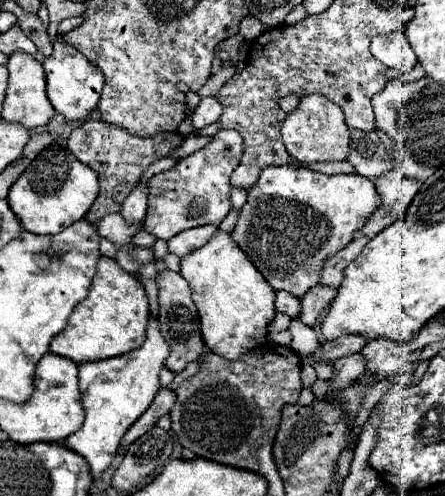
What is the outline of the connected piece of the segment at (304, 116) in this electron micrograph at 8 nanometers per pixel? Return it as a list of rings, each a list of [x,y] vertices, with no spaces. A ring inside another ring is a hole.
[[[306,95],[298,109],[294,109],[282,125],[282,141],[288,155],[298,163],[318,163],[318,161],[346,161],[350,153],[350,131],[344,121],[342,109],[326,99],[324,95]]]

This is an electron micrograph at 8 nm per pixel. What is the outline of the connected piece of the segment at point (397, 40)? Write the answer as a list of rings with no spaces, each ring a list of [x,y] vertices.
[[[404,31],[374,37],[370,43],[370,53],[386,67],[392,67],[400,73],[410,73],[418,63]]]

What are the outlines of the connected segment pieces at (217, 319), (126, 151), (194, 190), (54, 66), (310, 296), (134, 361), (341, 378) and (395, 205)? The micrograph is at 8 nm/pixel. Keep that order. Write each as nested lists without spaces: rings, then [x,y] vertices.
[[[216,231],[212,241],[180,261],[180,275],[192,289],[192,299],[200,315],[200,333],[206,347],[230,361],[260,347],[268,339],[268,325],[276,317],[276,291],[264,281],[244,251],[232,241],[230,233]]]
[[[88,119],[80,127],[72,131],[68,137],[68,151],[80,159],[84,165],[92,167],[98,173],[100,193],[86,213],[86,221],[94,223],[104,219],[110,213],[120,213],[120,205],[128,197],[128,193],[138,185],[142,173],[154,161],[168,157],[176,147],[182,145],[180,133],[158,133],[156,137],[132,137],[124,133],[124,129],[116,129],[116,125],[104,125],[104,121]]]
[[[222,129],[214,135],[214,141],[204,149],[192,153],[178,161],[174,169],[168,173],[158,173],[150,179],[150,195],[148,195],[148,211],[144,227],[148,233],[158,239],[172,239],[176,233],[182,233],[192,227],[202,225],[220,225],[220,221],[230,211],[230,175],[238,167],[242,157],[242,137],[236,131]]]
[[[56,35],[52,45],[54,45],[52,55],[46,57],[42,63],[44,73],[46,73],[48,99],[54,105],[54,109],[60,115],[64,115],[66,119],[86,119],[98,105],[100,91],[104,85],[104,75],[96,65],[92,65],[86,57],[82,57],[82,53],[78,49],[64,43],[60,39],[60,35]]]
[[[316,285],[312,287],[306,297],[302,299],[302,313],[300,313],[300,321],[306,323],[306,325],[314,325],[318,315],[324,313],[324,309],[328,309],[328,305],[334,301],[336,297],[336,289],[328,287],[328,285]]]
[[[150,319],[146,327],[146,341],[136,351],[112,359],[82,363],[78,367],[86,419],[84,425],[64,441],[64,445],[68,445],[90,463],[94,477],[100,477],[100,473],[110,467],[114,455],[118,453],[122,435],[150,407],[152,399],[160,391],[158,373],[164,367],[168,353],[170,349],[160,333],[158,321]]]
[[[354,353],[354,355],[342,357],[332,367],[334,367],[334,375],[330,379],[330,385],[334,391],[342,391],[342,389],[350,387],[360,377],[360,373],[366,367],[366,361],[362,359],[360,353]]]
[[[390,169],[388,173],[380,175],[376,181],[376,191],[382,197],[380,209],[370,217],[370,221],[360,229],[362,235],[374,237],[384,227],[394,223],[410,205],[414,195],[418,193],[422,181],[414,181],[404,177],[398,169]]]

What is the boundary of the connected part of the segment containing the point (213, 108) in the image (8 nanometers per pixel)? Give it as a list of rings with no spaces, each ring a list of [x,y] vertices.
[[[204,97],[204,99],[200,101],[200,105],[196,107],[196,113],[192,115],[192,125],[194,125],[196,129],[202,129],[202,127],[218,121],[220,113],[222,113],[222,107],[220,107],[218,99],[214,99],[214,97]]]

